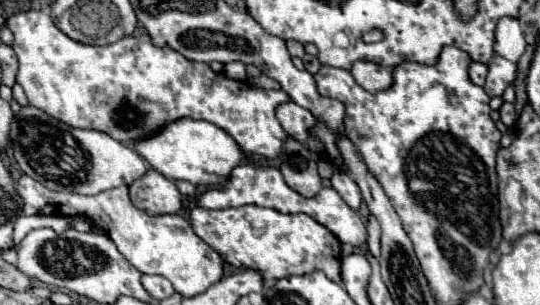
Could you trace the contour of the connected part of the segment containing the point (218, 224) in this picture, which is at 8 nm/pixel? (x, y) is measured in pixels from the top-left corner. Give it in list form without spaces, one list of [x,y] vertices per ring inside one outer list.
[[[258,205],[230,207],[224,211],[206,211],[196,207],[190,211],[190,223],[196,235],[204,239],[226,263],[236,269],[258,269],[266,285],[282,277],[312,273],[318,269],[324,271],[328,279],[342,285],[342,243],[322,223],[314,221],[314,217],[306,213],[286,215]]]

